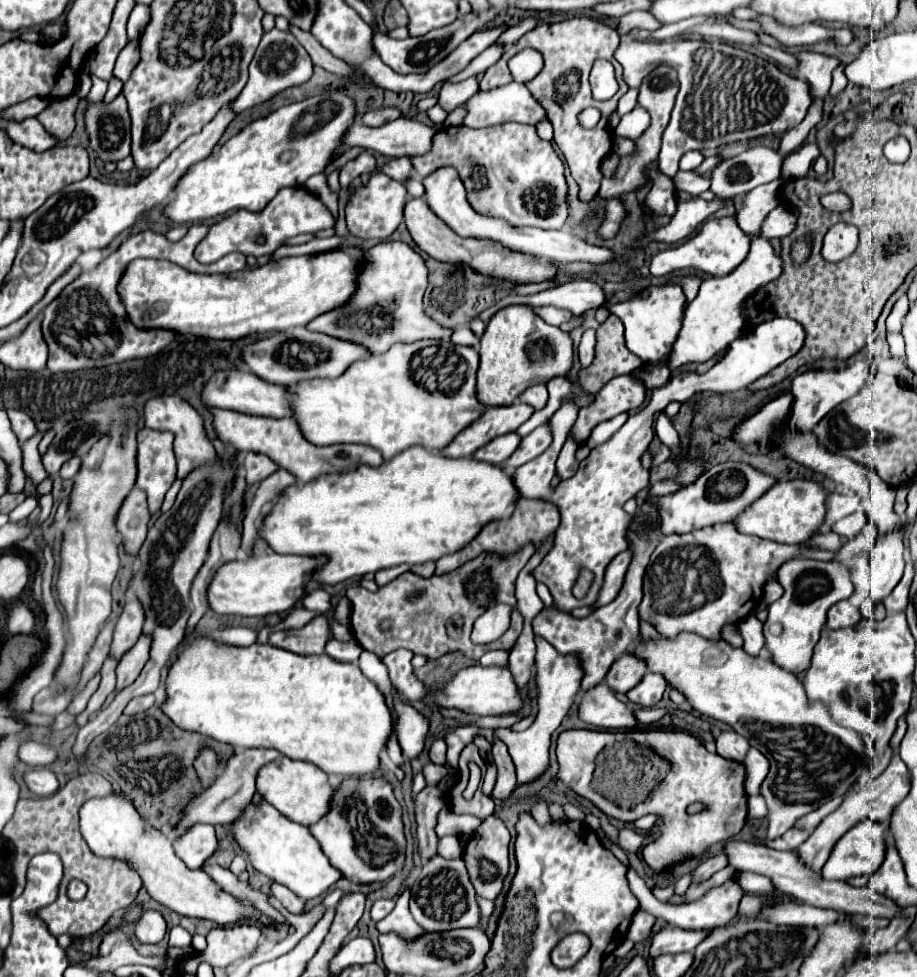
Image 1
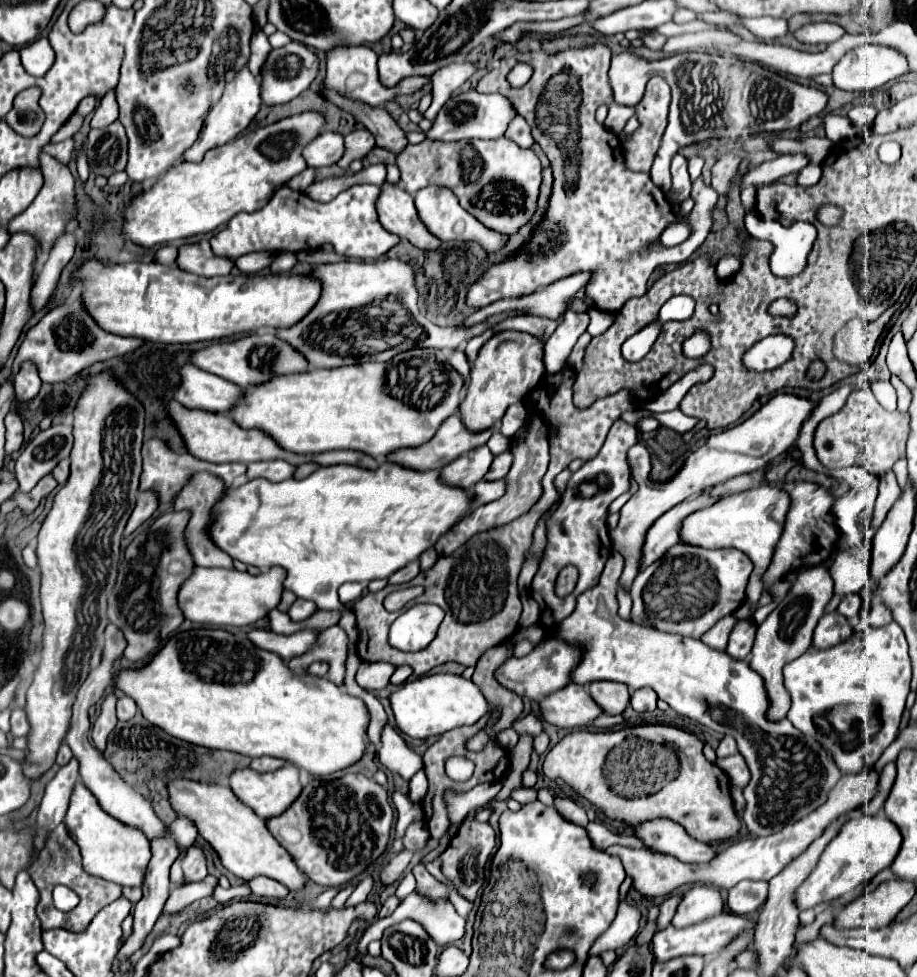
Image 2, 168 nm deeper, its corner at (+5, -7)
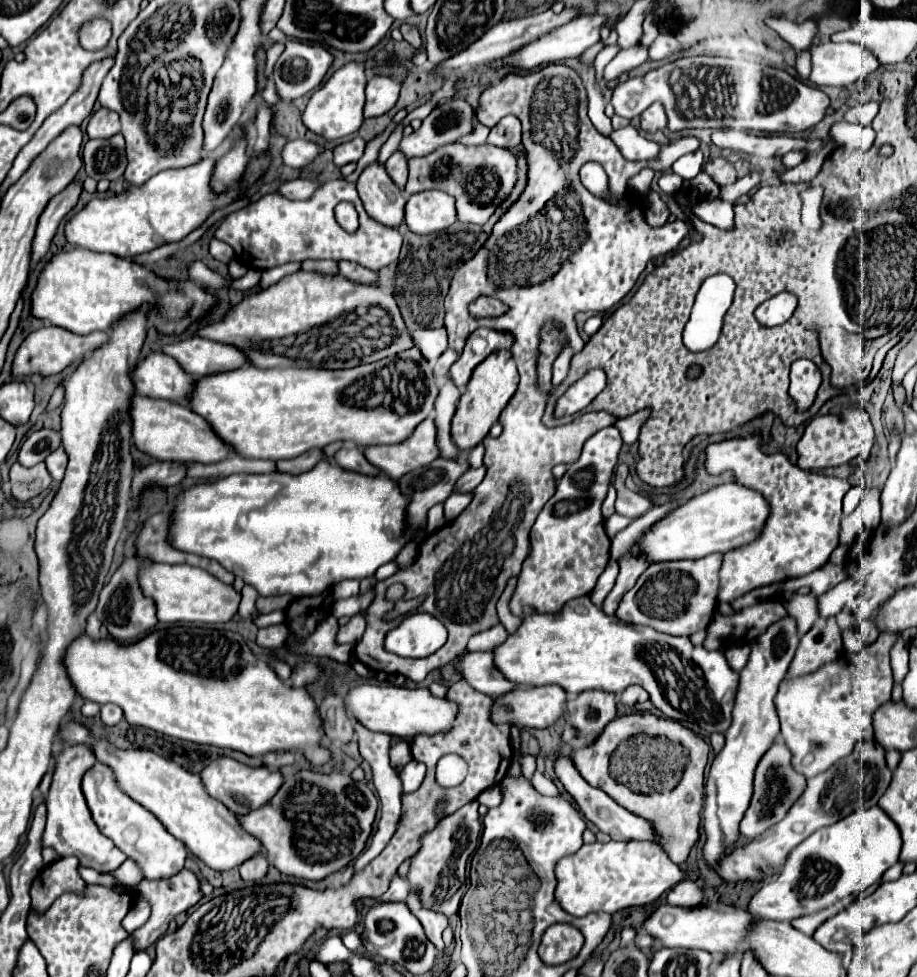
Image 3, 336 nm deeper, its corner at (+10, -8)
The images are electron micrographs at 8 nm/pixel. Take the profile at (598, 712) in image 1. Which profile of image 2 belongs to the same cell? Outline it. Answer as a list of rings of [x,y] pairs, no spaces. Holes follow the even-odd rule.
[[[568,683],[566,687],[550,693],[540,703],[540,717],[562,729],[578,729],[590,725],[592,719],[602,715],[602,709],[594,703],[590,693],[576,683]]]

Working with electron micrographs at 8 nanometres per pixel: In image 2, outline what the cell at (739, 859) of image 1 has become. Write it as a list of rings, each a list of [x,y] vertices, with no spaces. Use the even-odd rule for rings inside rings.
[[[650,819],[632,827],[634,837],[640,839],[648,849],[674,855],[684,863],[708,863],[714,859],[710,845],[692,839],[686,829],[670,819]]]

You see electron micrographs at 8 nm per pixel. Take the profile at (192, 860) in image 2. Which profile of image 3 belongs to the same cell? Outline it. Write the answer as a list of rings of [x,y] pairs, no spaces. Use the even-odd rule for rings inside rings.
[[[79,866],[79,872],[81,872],[81,878],[83,878],[87,884],[101,884],[101,886],[105,886],[105,888],[111,888],[113,892],[131,894],[133,898],[147,900],[147,902],[151,904],[151,908],[153,908],[151,918],[147,920],[145,926],[141,926],[139,930],[135,930],[135,934],[133,934],[133,936],[135,936],[137,950],[145,950],[147,946],[151,946],[153,942],[157,942],[157,940],[165,934],[169,922],[171,922],[179,912],[189,910],[191,906],[195,906],[195,904],[203,898],[199,878],[197,878],[191,870],[187,870],[187,868],[183,868],[179,874],[175,874],[175,876],[171,876],[171,878],[165,878],[165,880],[143,880],[143,882],[137,884],[137,886],[125,886],[123,882],[119,882],[117,878],[113,878],[113,874],[97,874],[97,872],[93,872],[91,868],[81,868],[81,866]]]

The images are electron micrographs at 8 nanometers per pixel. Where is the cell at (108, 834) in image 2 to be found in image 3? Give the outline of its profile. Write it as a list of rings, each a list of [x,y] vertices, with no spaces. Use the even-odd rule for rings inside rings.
[[[73,744],[61,750],[55,764],[53,784],[47,794],[47,826],[43,832],[43,846],[51,846],[59,856],[77,856],[81,866],[93,868],[99,874],[113,874],[127,860],[127,856],[99,832],[85,804],[85,796],[81,792],[81,776],[93,764],[95,752],[89,744]]]

